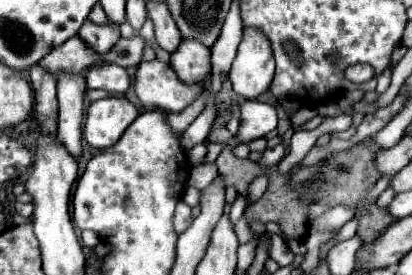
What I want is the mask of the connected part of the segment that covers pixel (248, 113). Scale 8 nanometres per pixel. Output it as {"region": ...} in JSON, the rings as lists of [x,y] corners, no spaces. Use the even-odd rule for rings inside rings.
{"region":[[[243,101],[241,105],[241,125],[235,135],[237,143],[249,143],[259,137],[265,137],[269,131],[277,129],[277,109],[271,103],[263,101]]]}

